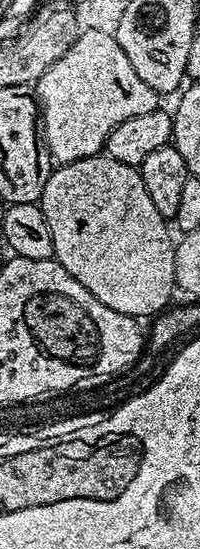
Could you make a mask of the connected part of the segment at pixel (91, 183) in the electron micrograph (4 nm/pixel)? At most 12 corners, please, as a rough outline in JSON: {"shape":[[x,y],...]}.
{"shape":[[57,165],[55,261],[114,312],[173,301],[173,231],[137,167]]}

